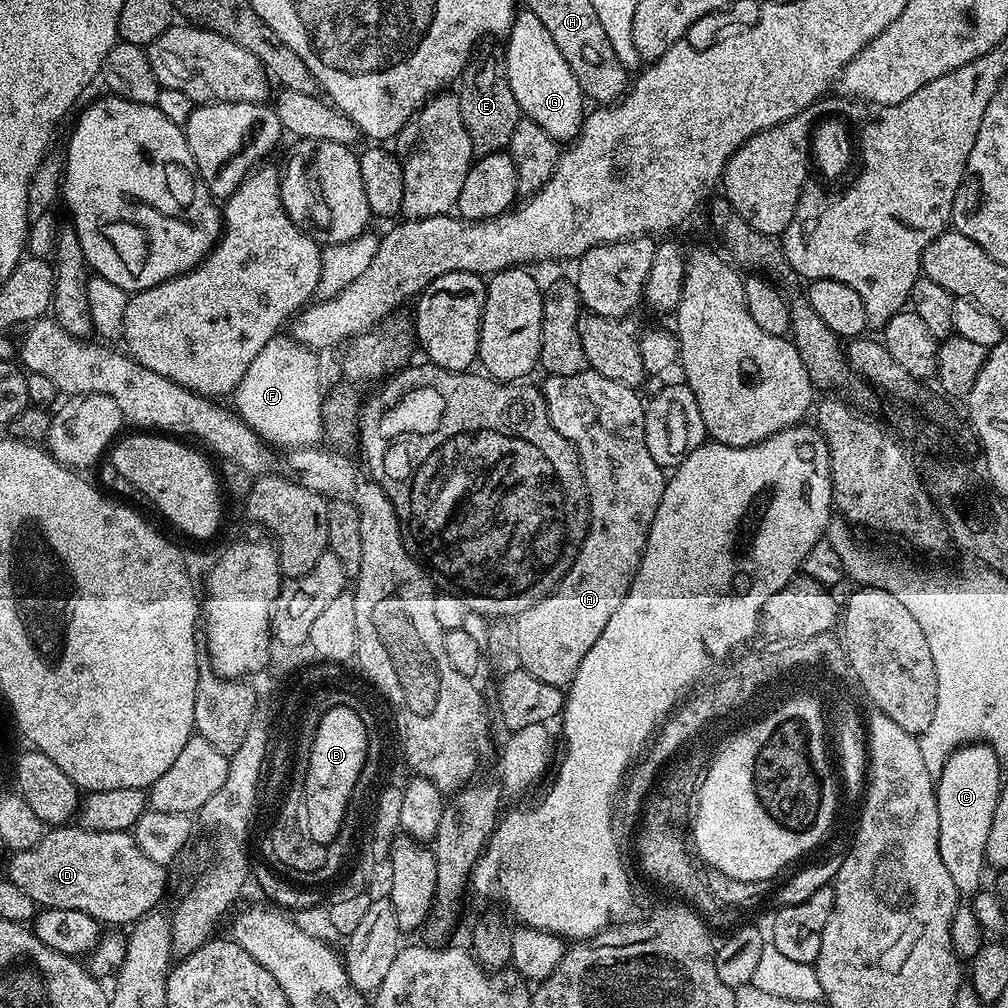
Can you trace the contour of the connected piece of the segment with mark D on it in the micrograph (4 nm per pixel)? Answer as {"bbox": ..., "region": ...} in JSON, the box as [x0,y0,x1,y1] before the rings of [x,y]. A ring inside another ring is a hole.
{"bbox":[6,826,168,926],"region":[[[52,826],[33,848],[9,855],[6,875],[22,894],[26,894],[41,909],[82,910],[90,918],[99,920],[101,925],[125,924],[131,926],[137,920],[157,911],[160,899],[164,896],[164,887],[168,884],[165,865],[146,858],[136,845],[135,835],[126,832],[91,832],[83,826]]]}

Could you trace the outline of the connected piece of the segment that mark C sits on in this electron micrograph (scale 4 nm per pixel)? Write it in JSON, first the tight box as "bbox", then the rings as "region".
{"bbox":[935,742,1001,894],"region":[[[973,742],[956,749],[942,766],[935,781],[938,802],[938,850],[946,870],[954,878],[954,886],[961,893],[975,894],[981,891],[980,875],[986,869],[986,838],[990,838],[990,822],[994,822],[994,806],[998,798],[1001,757],[994,754],[989,744]]]}

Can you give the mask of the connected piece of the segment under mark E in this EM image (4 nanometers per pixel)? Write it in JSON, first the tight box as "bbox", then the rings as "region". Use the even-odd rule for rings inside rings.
{"bbox":[458,47,522,157],"region":[[[477,47],[468,57],[468,65],[460,72],[458,81],[462,122],[466,126],[466,134],[470,134],[472,151],[477,157],[505,151],[510,134],[514,134],[514,126],[518,126],[522,119],[518,102],[514,102],[514,94],[510,91],[503,51],[499,47],[484,47]]]}

